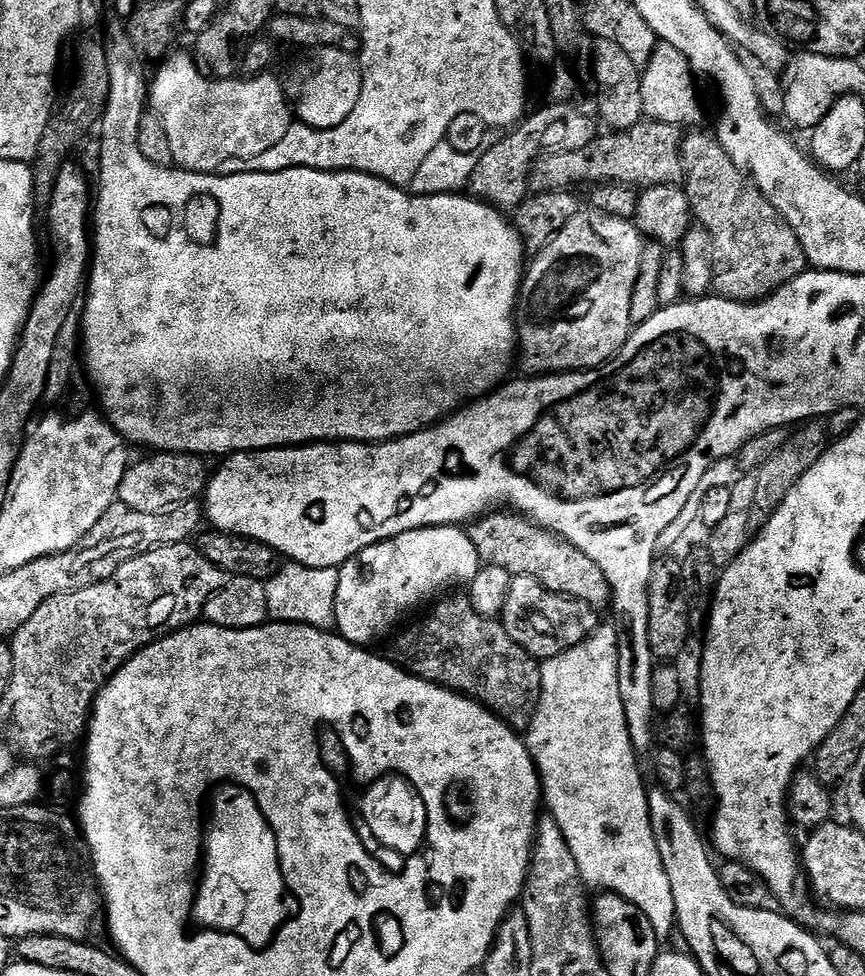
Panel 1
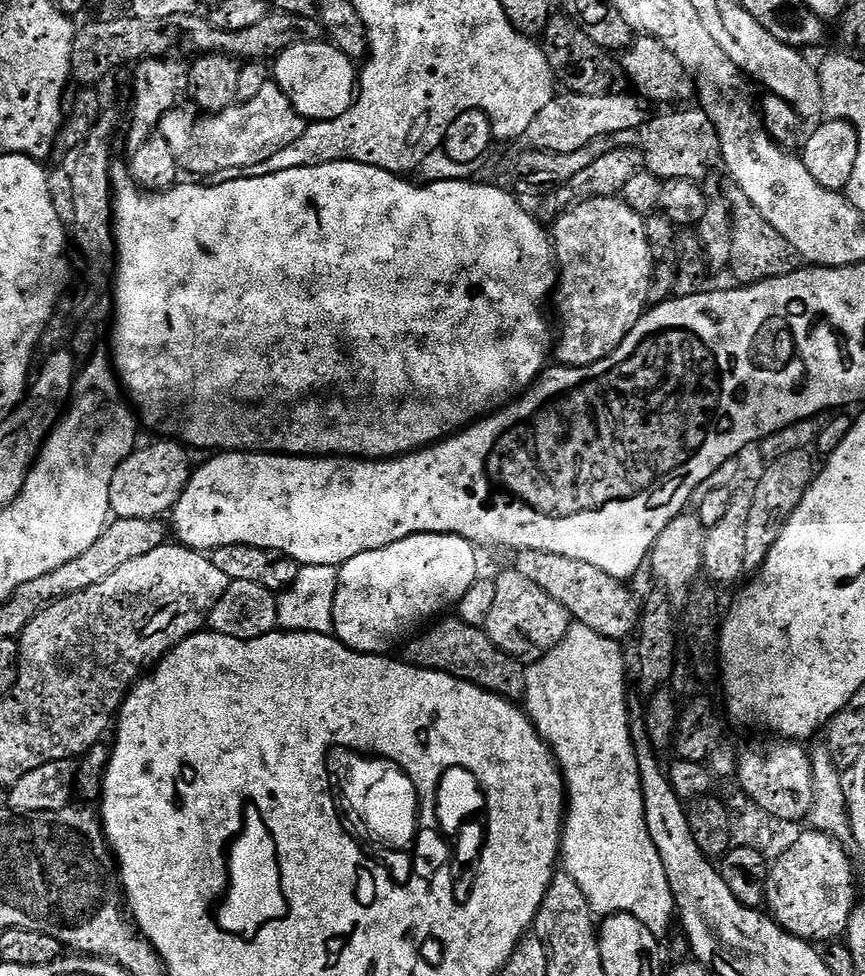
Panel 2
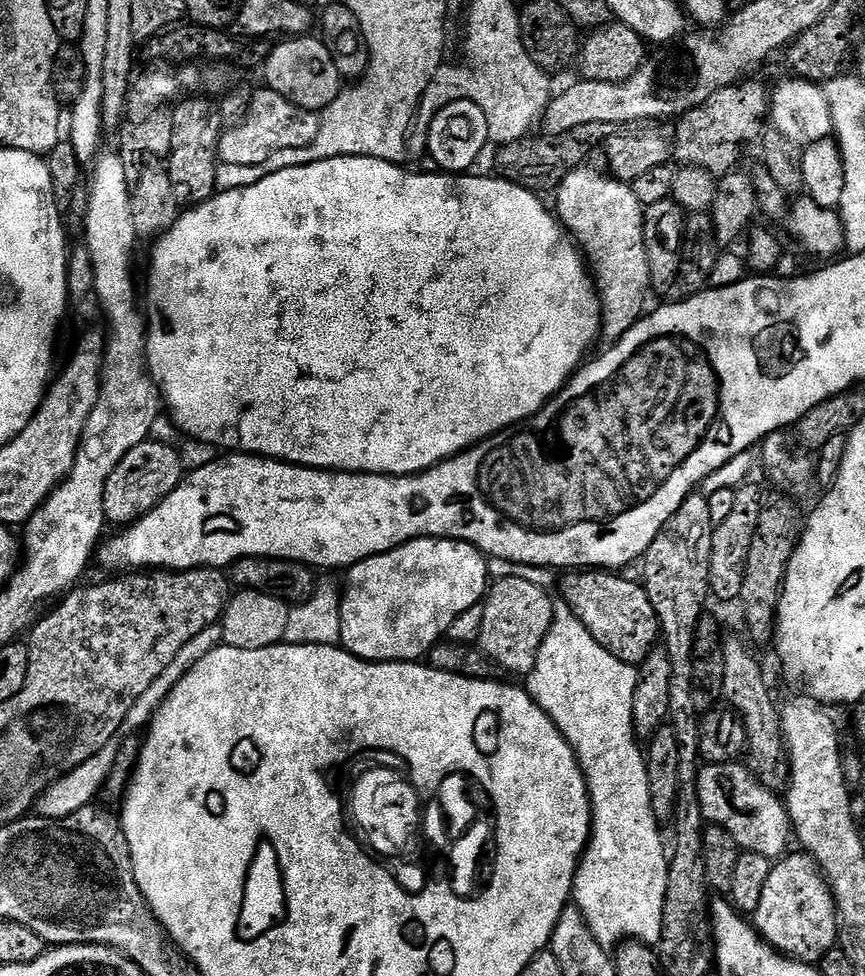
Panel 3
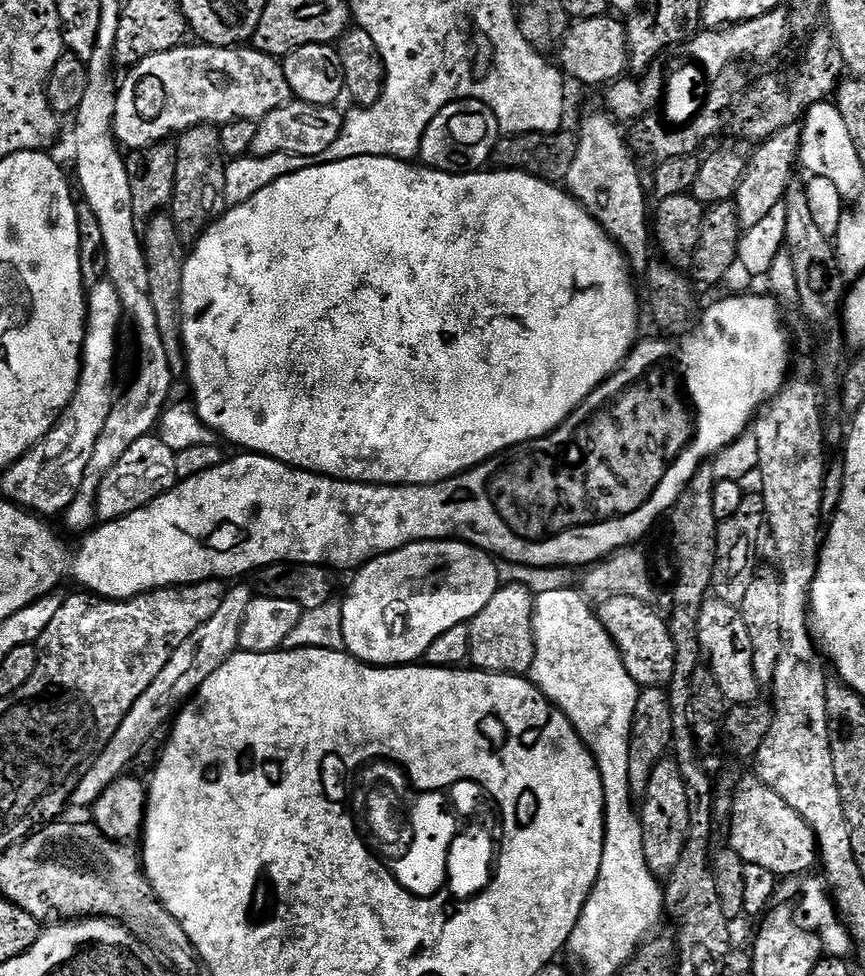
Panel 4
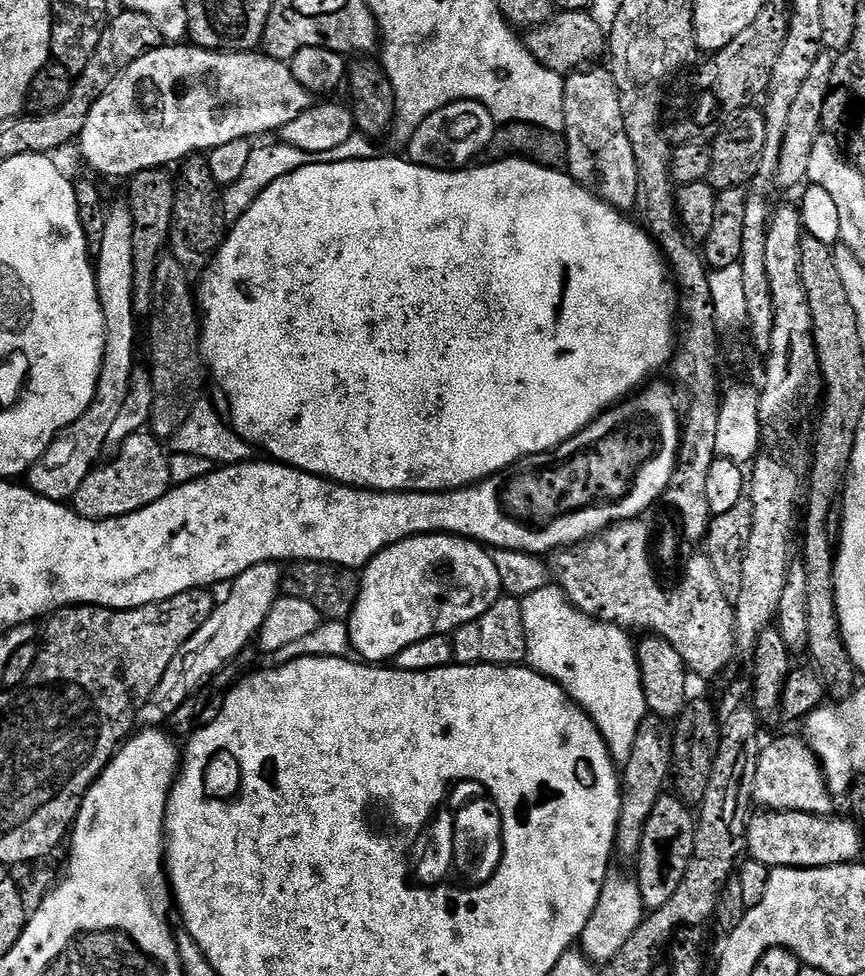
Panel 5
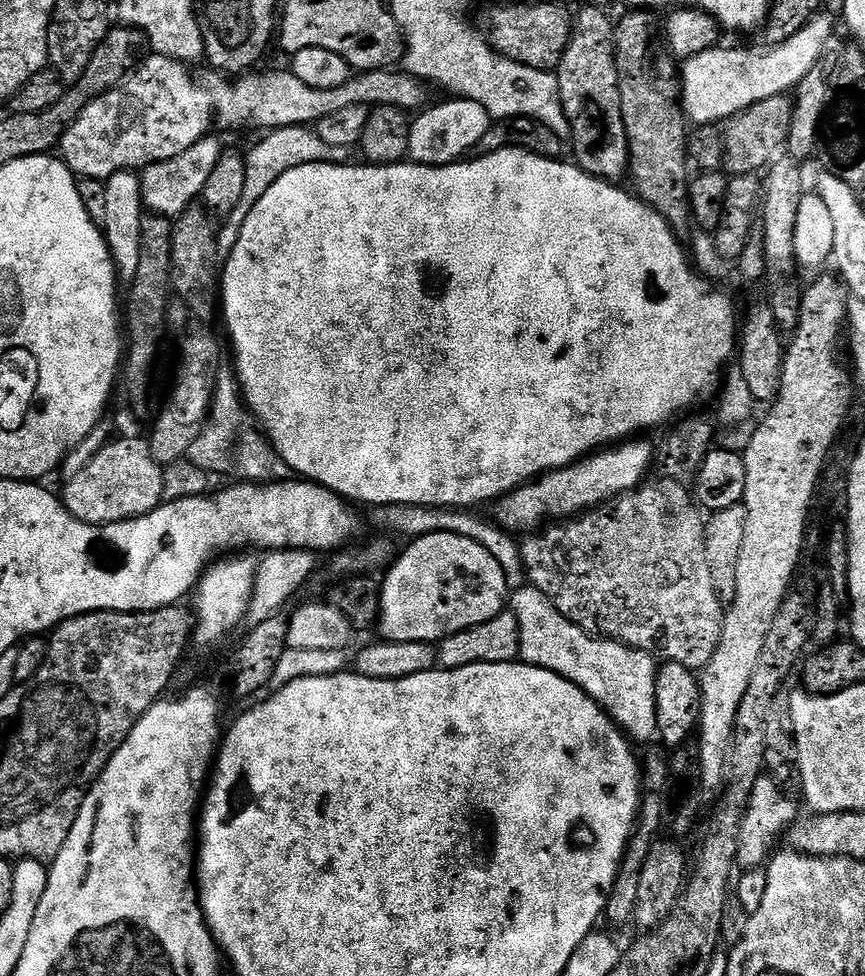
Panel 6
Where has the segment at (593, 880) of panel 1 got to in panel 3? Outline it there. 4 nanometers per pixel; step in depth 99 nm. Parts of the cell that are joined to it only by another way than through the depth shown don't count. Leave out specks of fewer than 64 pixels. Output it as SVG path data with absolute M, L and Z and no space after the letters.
M560 602L555 605L552 625L538 650L534 670L526 678L527 692L538 702L538 706L542 706L544 713L576 751L588 783L588 796L592 799L592 835L588 837L588 847L576 871L574 904L605 950L615 949L629 940L656 946L662 934L662 906L666 898L670 856L666 848L664 852L661 825L651 808L647 762L641 746L636 745L638 737L632 728L637 675L633 665L614 658L614 654L603 648L594 634L582 626L568 605Z

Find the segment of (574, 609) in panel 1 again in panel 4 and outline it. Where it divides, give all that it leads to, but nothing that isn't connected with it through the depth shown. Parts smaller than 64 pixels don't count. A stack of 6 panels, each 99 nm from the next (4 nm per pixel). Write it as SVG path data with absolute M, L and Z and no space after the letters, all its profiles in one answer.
M505 584L496 589L494 598L486 602L482 614L475 616L468 624L470 650L467 663L473 669L523 677L531 673L534 662L533 599L533 594L522 585Z

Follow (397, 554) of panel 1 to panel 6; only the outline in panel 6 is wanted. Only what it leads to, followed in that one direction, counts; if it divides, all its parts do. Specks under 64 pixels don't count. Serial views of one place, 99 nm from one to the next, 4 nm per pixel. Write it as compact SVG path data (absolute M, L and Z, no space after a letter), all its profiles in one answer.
M440 532L417 536L409 544L380 584L378 629L385 641L439 642L505 611L510 591L503 568L478 542Z

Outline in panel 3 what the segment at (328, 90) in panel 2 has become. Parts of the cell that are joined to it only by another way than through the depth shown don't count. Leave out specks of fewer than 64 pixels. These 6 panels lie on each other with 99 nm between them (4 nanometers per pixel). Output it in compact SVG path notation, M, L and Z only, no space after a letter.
M315 35L284 38L280 44L271 49L267 60L262 65L267 87L273 92L282 94L294 106L304 108L308 112L320 112L329 108L342 91L342 77L338 66L334 66L334 58L330 54L327 43Z

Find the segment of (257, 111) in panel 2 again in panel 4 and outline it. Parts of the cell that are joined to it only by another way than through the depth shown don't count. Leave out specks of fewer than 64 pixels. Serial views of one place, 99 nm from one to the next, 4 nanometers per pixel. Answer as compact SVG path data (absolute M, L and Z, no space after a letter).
M298 99L266 114L257 123L257 136L250 149L254 156L277 156L290 154L305 158L323 157L326 150L332 149L344 125L344 116L339 107L330 104L307 104Z

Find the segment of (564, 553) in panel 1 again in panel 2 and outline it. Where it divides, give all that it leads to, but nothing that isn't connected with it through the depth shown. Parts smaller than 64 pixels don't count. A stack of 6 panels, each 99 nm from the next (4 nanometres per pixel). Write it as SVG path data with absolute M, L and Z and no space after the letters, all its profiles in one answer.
M545 552L519 553L518 571L522 578L530 578L534 586L546 590L554 602L558 602L572 616L573 621L581 628L594 630L607 640L624 642L627 636L635 637L640 626L641 601L636 601L634 593L623 580L606 574L586 562L574 558L562 558L558 554Z

